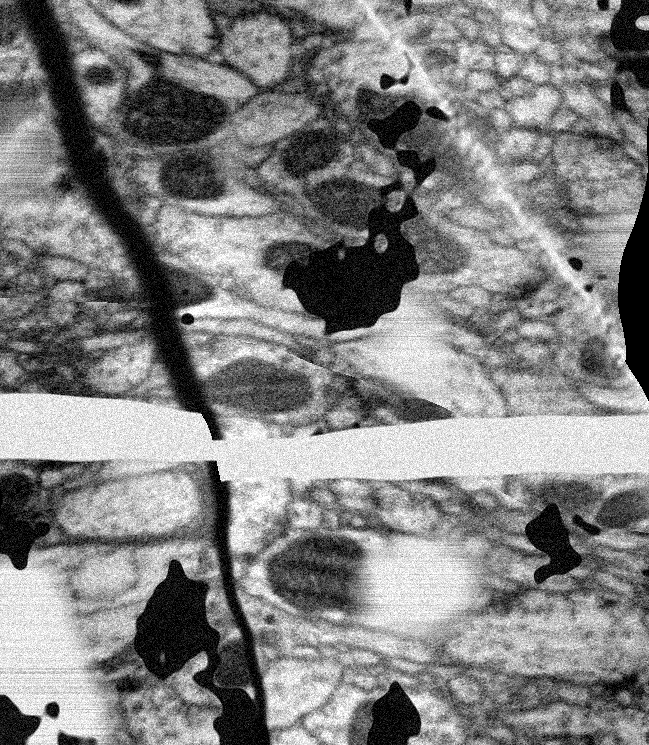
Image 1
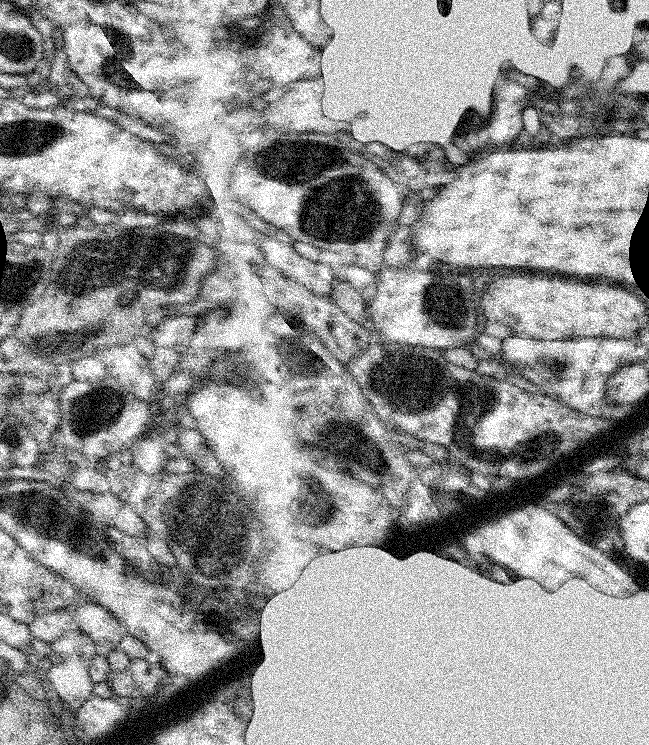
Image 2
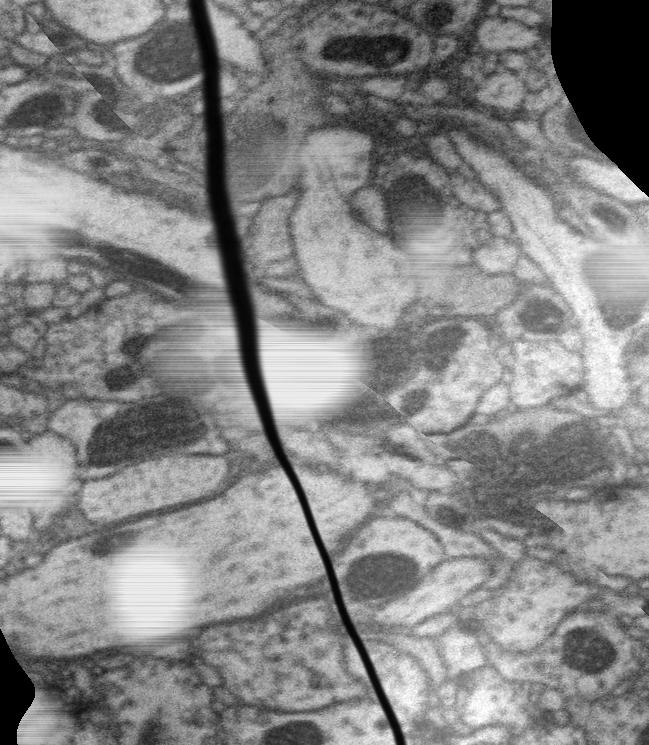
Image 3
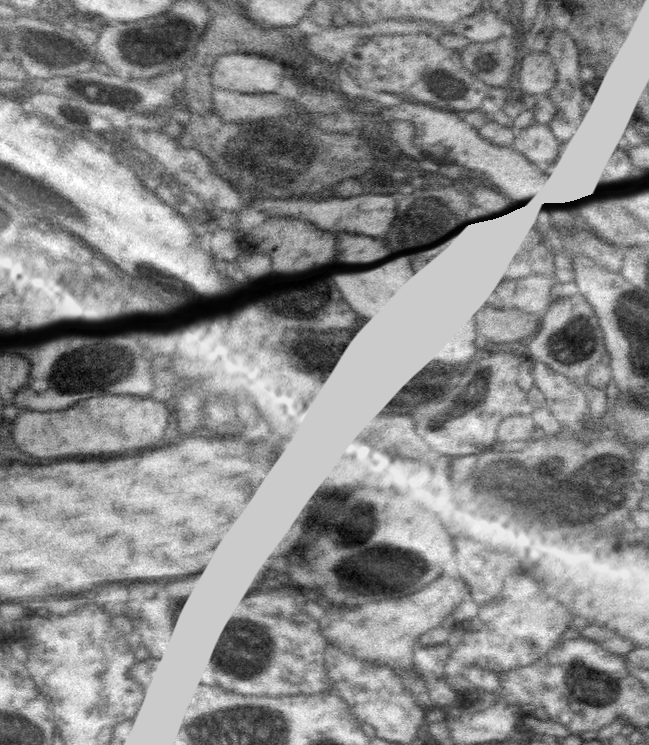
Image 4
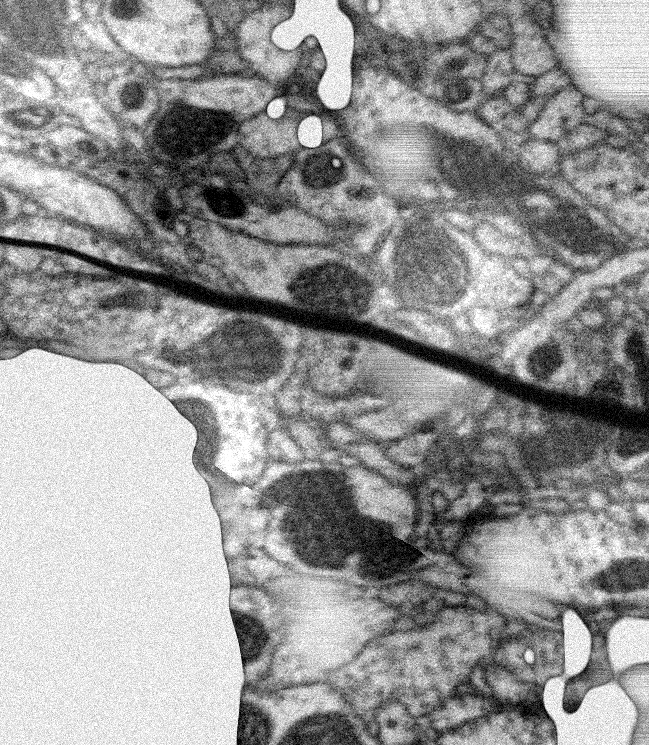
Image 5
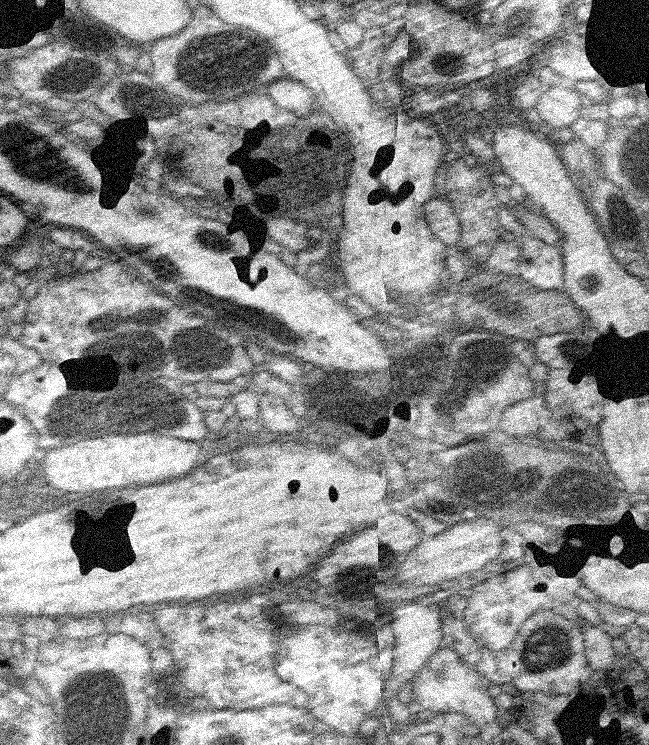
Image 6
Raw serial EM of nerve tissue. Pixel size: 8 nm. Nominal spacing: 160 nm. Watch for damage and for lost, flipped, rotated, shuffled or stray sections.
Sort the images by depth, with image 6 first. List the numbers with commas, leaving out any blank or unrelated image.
6, 3, 4, 2, 5, 1

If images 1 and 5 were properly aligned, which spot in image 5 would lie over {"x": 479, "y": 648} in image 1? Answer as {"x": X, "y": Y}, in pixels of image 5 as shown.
{"x": 467, "y": 565}

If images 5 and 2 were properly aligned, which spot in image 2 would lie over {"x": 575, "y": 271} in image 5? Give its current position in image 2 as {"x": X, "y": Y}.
{"x": 61, "y": 485}

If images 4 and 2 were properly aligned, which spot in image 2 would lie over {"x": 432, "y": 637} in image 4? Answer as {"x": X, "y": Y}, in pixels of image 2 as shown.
{"x": 266, "y": 96}

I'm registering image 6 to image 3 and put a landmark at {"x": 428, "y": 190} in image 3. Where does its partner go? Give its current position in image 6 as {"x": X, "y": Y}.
{"x": 478, "y": 203}

